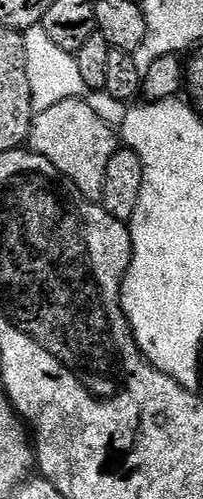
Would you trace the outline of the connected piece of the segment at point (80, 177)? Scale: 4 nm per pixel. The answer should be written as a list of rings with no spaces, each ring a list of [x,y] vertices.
[[[75,97],[62,103],[54,103],[54,107],[46,107],[46,111],[35,114],[28,132],[27,144],[33,153],[42,155],[88,201],[102,202],[102,191],[106,183],[106,166],[118,148],[118,133],[113,126],[104,122],[90,107],[87,100]]]

